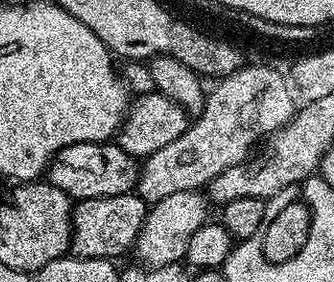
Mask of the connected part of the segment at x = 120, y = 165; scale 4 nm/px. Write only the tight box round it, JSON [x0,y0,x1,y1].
[46,142,138,201]

